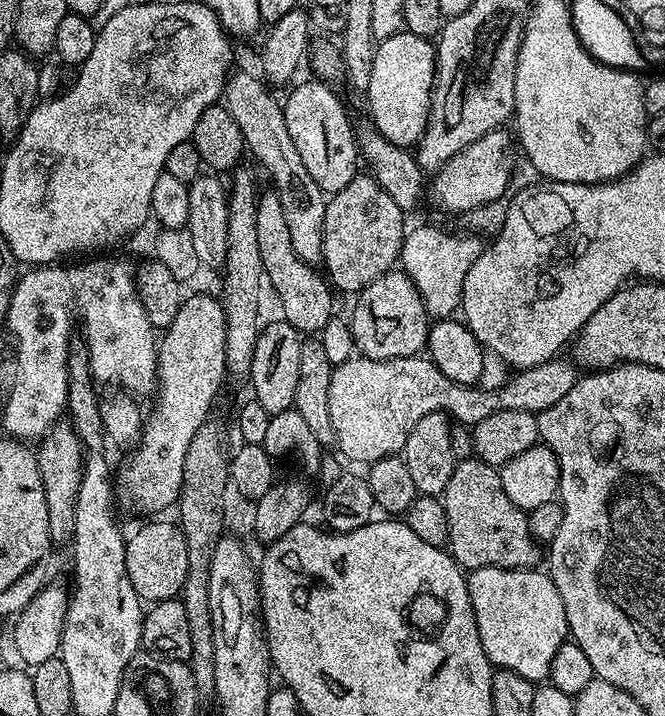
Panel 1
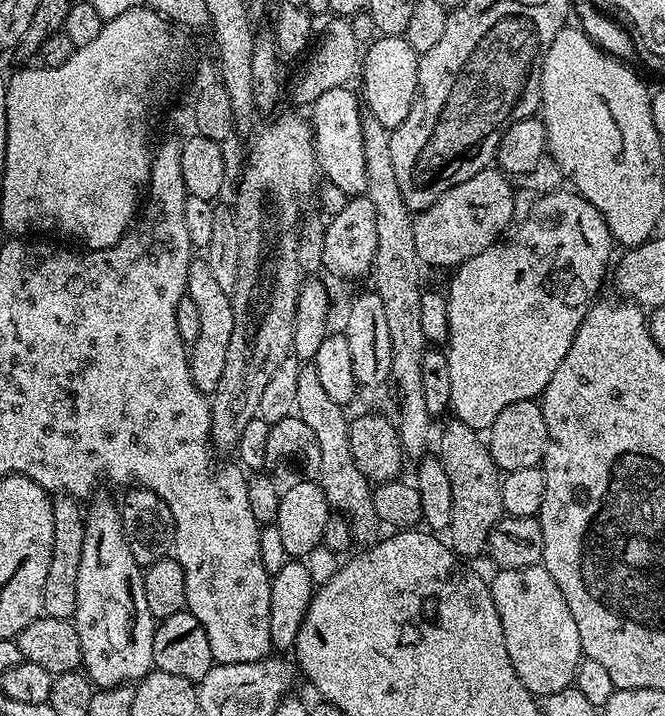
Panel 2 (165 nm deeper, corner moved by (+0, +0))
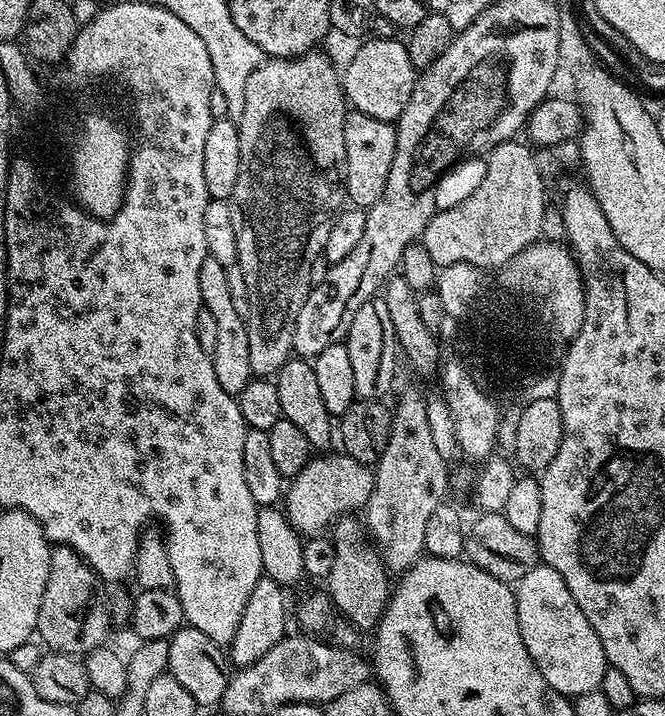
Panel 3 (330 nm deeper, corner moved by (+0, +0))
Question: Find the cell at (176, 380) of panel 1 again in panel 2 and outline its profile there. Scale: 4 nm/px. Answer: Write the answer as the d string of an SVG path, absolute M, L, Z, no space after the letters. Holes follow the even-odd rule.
M193 259L188 268L188 291L186 293L194 300L198 309L201 326L198 338L188 353L190 362L190 374L194 378L194 386L205 394L211 394L222 379L222 369L226 366L226 349L230 346L230 334L234 334L234 310L232 309L232 297L229 292L222 290L211 272L207 259Z

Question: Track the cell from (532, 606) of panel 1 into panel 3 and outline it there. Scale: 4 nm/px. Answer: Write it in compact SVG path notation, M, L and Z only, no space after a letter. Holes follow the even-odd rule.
M541 562L530 574L515 581L514 591L518 606L518 630L522 630L522 642L534 658L534 666L546 678L546 682L558 694L575 698L595 692L602 682L602 674L609 668L608 659L604 656L602 642L594 634L594 626L582 614L570 586L562 582L562 574Z

